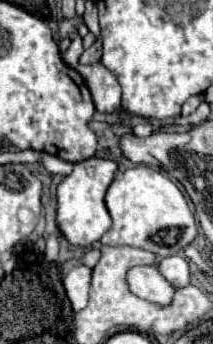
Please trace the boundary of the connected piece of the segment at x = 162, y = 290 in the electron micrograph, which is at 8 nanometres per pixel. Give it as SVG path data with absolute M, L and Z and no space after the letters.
M133 266L127 272L129 290L145 300L155 304L169 304L173 298L173 286L159 274L155 266Z

